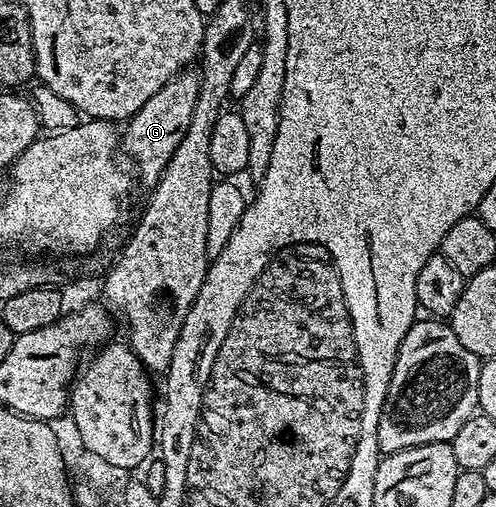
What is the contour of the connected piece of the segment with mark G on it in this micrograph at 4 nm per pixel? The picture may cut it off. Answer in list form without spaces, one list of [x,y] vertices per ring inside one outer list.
[[[190,70],[179,72],[163,88],[156,90],[156,94],[152,94],[152,98],[148,98],[148,102],[140,106],[135,116],[125,121],[124,131],[120,136],[121,151],[134,156],[138,176],[148,186],[156,185],[161,179],[168,160],[176,154],[176,146],[180,146],[180,138],[184,138],[188,130],[188,122],[192,122],[200,83],[199,77],[192,73]]]

